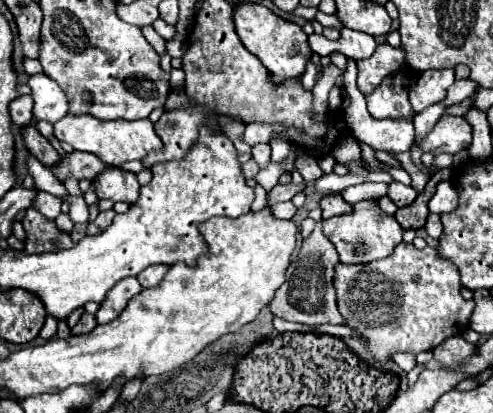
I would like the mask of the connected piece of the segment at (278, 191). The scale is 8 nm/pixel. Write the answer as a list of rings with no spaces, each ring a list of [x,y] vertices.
[[[290,182],[290,184],[286,184],[286,186],[276,184],[276,186],[268,192],[268,206],[274,206],[274,204],[284,202],[284,200],[290,200],[290,198],[292,198],[294,194],[298,194],[304,186],[306,186],[306,182],[302,182],[302,184]]]

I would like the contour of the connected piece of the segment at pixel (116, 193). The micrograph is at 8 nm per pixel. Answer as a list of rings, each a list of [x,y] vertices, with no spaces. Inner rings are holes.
[[[104,168],[94,180],[94,192],[98,198],[108,198],[112,202],[128,202],[134,204],[140,194],[140,184],[134,172],[126,172],[122,168]]]

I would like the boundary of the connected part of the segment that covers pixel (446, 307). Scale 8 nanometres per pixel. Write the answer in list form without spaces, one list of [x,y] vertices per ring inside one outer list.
[[[404,242],[388,258],[376,262],[356,266],[338,262],[334,274],[340,314],[346,320],[344,326],[360,332],[360,342],[374,356],[376,364],[388,362],[398,352],[420,354],[434,350],[444,338],[464,334],[476,302],[464,300],[460,286],[458,268],[452,262],[440,260],[430,246],[416,250]]]

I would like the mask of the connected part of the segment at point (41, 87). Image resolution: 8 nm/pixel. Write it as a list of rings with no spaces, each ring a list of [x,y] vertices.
[[[34,74],[28,78],[28,86],[34,98],[32,114],[36,120],[46,120],[50,124],[56,124],[60,118],[66,116],[68,100],[54,80],[50,80],[46,74]]]

